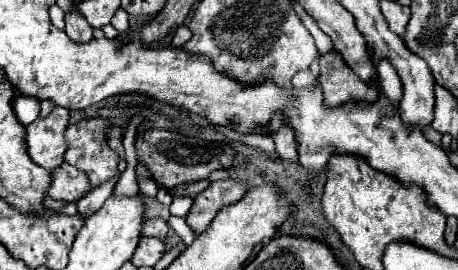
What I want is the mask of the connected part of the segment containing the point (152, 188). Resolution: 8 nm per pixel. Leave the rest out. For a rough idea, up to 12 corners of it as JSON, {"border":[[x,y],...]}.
{"border":[[136,177],[140,192],[156,198],[157,183],[145,177]]}

